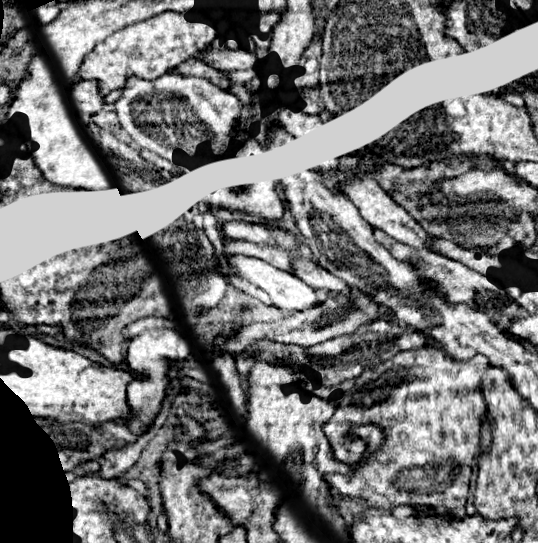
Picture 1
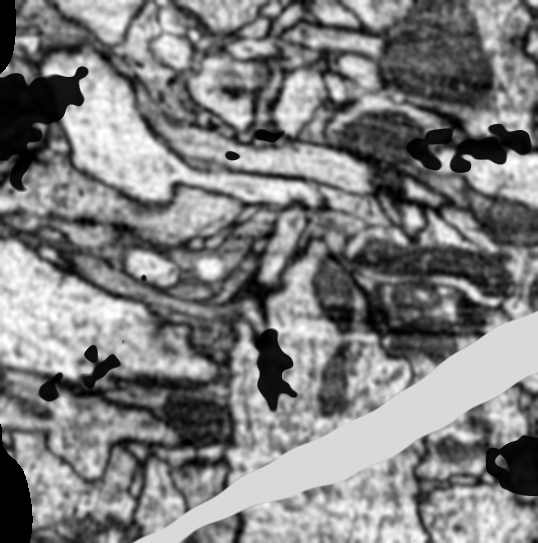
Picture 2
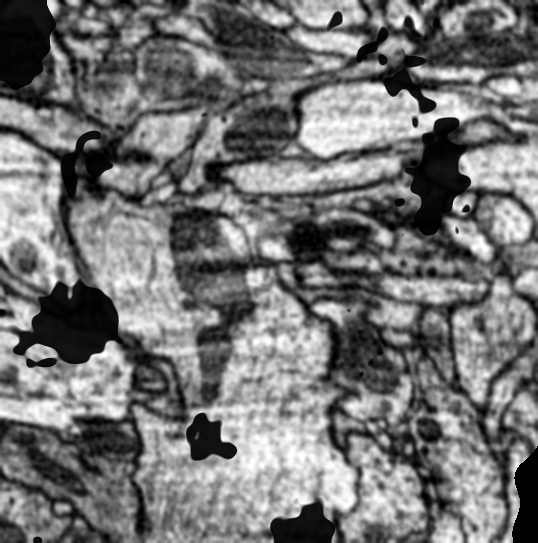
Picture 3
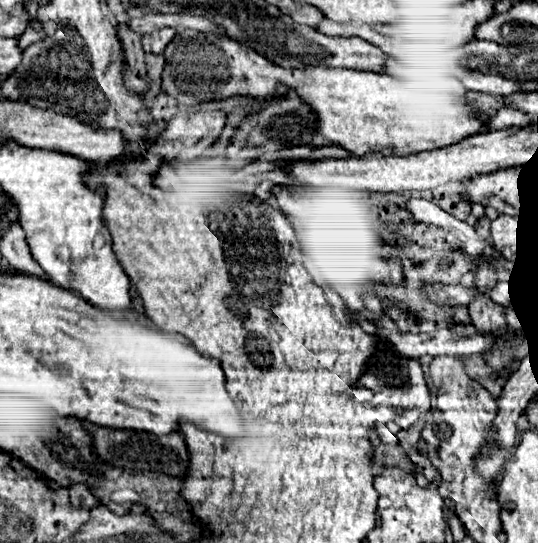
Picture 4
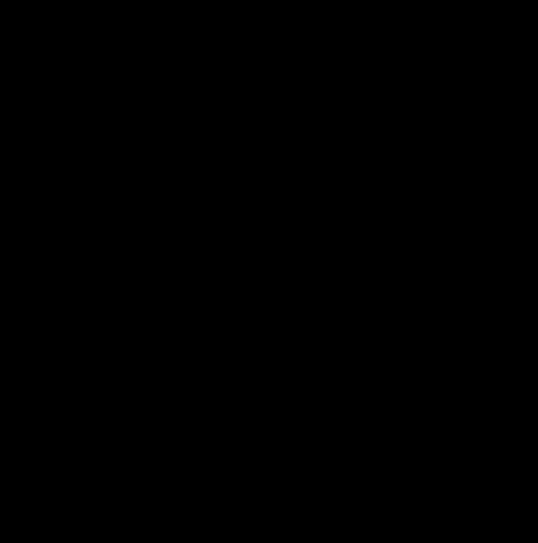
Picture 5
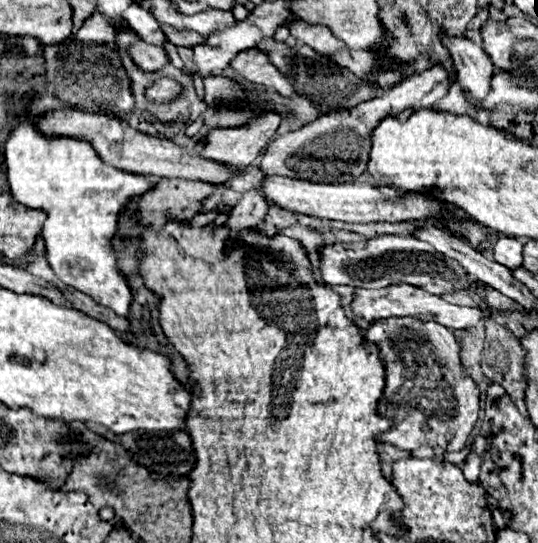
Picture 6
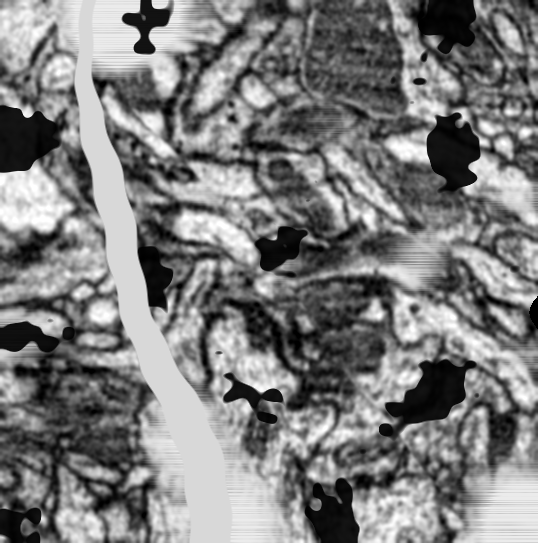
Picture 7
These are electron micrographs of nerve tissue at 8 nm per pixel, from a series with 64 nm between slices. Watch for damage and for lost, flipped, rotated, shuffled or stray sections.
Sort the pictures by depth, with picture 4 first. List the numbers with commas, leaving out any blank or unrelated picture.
4, 3, 6, 2, 7, 1

